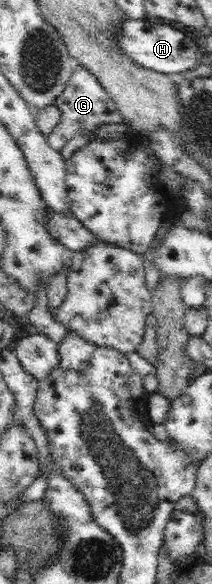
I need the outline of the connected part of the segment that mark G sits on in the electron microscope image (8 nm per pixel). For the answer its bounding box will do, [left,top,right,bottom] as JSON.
[46,64,128,152]

